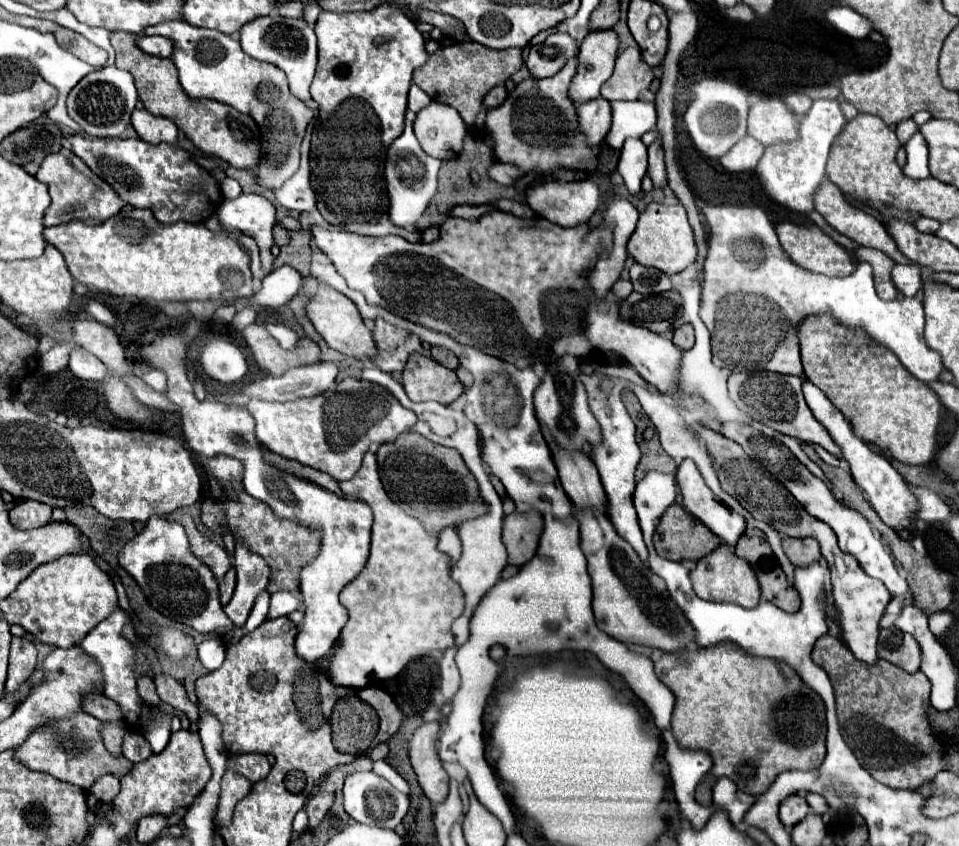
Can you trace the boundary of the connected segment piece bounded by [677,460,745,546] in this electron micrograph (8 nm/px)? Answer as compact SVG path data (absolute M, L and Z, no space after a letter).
M693 460L681 462L677 468L677 484L683 494L683 506L723 542L735 546L739 536L745 532L745 518L717 500Z

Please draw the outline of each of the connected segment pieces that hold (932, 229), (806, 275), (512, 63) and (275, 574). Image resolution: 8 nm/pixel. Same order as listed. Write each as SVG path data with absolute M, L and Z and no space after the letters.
M919 216L917 220L913 220L911 222L917 230L921 230L921 232L925 232L925 234L935 234L937 232L937 228L941 226L937 220L931 220L931 218L925 218L925 216Z
M706 204L701 206L701 212L709 234L707 260L705 260L701 284L701 320L705 322L707 328L717 328L717 304L721 304L721 300L733 300L733 304L741 304L741 308L745 310L749 308L749 312L745 312L745 320L749 320L749 324L755 326L757 332L761 332L761 336L757 336L757 340L761 340L761 348L753 348L753 352L745 352L745 356L737 356L737 366L743 366L747 370L773 370L779 374L803 376L797 330L807 316L829 314L833 316L837 324L845 328L865 330L877 344L889 348L915 378L923 382L937 380L939 372L943 370L943 364L941 364L941 356L933 352L931 348L927 348L923 340L925 318L923 318L921 300L917 300L915 296L903 298L903 300L881 300L873 288L873 270L865 262L859 264L855 272L851 272L849 276L841 276L841 278L837 276L831 278L831 276L815 274L815 272L801 268L785 254L785 250L781 248L777 240L773 224L769 222L765 210L759 208L758 205Z
M467 40L465 44L453 44L433 52L427 58L427 62L413 72L413 82L421 90L425 90L431 100L453 106L461 114L465 124L473 126L485 94L499 82L509 80L521 66L523 66L521 48L489 50L477 42Z
M235 484L235 492L237 492L239 502L233 502L227 496L223 496L221 500L213 500L213 498L205 500L203 514L201 514L203 524L207 524L209 528L219 530L219 532L225 526L229 526L235 536L243 538L253 552L261 554L267 560L267 564L271 564L271 582L267 586L267 590L271 594L277 590L297 592L297 570L301 568L301 564L307 564L317 554L319 534L313 532L311 528L305 528L291 520L277 520L269 512L269 508L265 508L265 504L261 504L259 500L253 500L245 492L243 484Z

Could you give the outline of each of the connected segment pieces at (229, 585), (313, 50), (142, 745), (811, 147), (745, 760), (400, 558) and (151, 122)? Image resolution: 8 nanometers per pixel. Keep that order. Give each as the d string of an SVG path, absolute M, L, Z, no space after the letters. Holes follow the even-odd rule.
M231 568L231 572L227 572L227 576L219 582L219 588L221 588L221 604L227 606L231 596L233 596L233 588L235 588L235 570Z
M279 14L261 16L249 22L245 28L241 28L241 48L251 58L281 68L287 76L291 94L303 100L311 110L317 110L317 104L309 96L309 86L313 82L315 66L317 66L317 38L315 38L313 28L305 20L283 18Z
M129 730L123 738L123 756L133 760L133 762L141 762L141 760L151 756L151 748L139 732Z
M815 100L811 110L801 118L799 122L799 134L797 140L791 142L777 142L765 148L763 158L759 160L755 172L759 176L759 182L765 190L765 194L789 208L791 212L809 218L809 214L815 210L813 206L813 198L815 192L823 186L823 182L827 180L827 158L829 158L829 148L833 144L833 138L843 130L845 120L853 120L857 116L857 108L847 102L847 100ZM841 104L841 108L839 108ZM841 110L845 116L841 116Z
M721 642L717 646L709 646L709 648L699 648L699 650L681 650L681 652L663 652L663 656L655 662L655 672L659 676L659 680L675 694L675 712L673 712L673 734L677 738L677 742L683 746L683 748L701 748L701 750L707 750L713 758L713 764L715 764L715 776L721 778L721 776L727 776L731 778L743 792L749 792L751 796L759 796L763 794L771 784L773 780L785 772L785 770L815 770L821 766L823 758L825 758L825 704L821 700L821 696L811 690L801 678L799 674L789 668L785 662L781 660L775 660L775 658L761 658L761 656L751 656L747 654L745 650L741 650L739 646L731 644L731 642ZM679 660L687 660L689 664L683 666L679 664Z
M367 452L363 458L363 466L359 472L347 480L341 482L339 488L345 496L363 500L373 510L373 532L371 532L371 554L365 564L365 568L357 574L355 580L351 580L339 594L339 602L347 608L349 620L345 628L339 634L339 644L335 644L333 654L327 662L329 680L333 686L343 688L367 688L373 682L383 682L395 678L411 660L421 658L433 650L447 650L455 644L451 634L451 624L463 614L465 598L461 588L451 580L449 568L449 556L437 550L437 538L429 536L421 522L407 512L403 512L383 490L383 484L379 480L377 472L377 460L375 454Z
M141 108L133 112L131 124L143 142L149 142L149 144L165 142L171 146L177 144L177 126L169 118L153 116L145 108Z

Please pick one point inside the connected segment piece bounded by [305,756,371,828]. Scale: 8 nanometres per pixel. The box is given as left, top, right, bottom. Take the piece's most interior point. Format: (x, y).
(321, 798)

